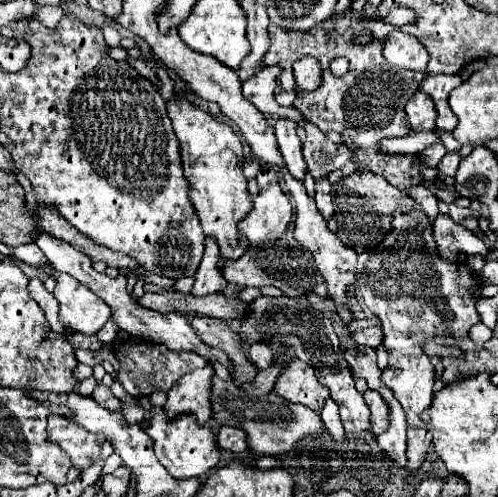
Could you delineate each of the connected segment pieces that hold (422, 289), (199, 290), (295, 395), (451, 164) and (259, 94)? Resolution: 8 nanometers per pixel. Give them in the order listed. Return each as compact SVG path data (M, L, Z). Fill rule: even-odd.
M414 206L408 214L396 210L392 214L392 228L382 242L358 256L356 288L362 294L364 304L374 316L380 318L384 330L384 348L388 350L388 368L382 374L382 382L392 388L394 396L402 404L408 420L408 470L420 470L426 460L426 452L432 442L420 414L432 402L432 388L436 368L422 350L422 346L436 336L448 336L462 340L468 336L470 326L480 322L476 302L482 298L482 280L474 270L464 268L458 262L440 258L436 250L432 220L420 206Z
M208 238L204 258L202 258L198 272L194 276L196 278L196 282L192 286L194 296L220 292L226 286L226 280L224 280L224 276L220 274L220 268L218 268L218 260L220 260L220 248L214 244L214 238Z
M292 358L288 364L284 364L280 376L276 378L274 392L290 402L300 402L316 412L322 410L328 394L328 388L320 384L316 378L316 372L306 362L300 362L298 358Z
M448 152L442 162L438 164L438 172L442 176L448 176L448 178L454 178L456 176L456 170L458 170L458 164L460 164L460 156L458 152Z
M266 66L254 78L248 78L242 84L242 90L244 90L246 98L252 98L254 106L258 106L258 110L264 112L266 116L278 114L282 118L290 118L290 120L302 124L302 120L304 120L302 114L296 114L294 108L282 108L274 100L274 88L276 88L278 74L280 74L280 66Z

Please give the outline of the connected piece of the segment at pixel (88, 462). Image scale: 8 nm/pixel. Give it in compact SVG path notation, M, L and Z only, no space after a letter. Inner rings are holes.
M64 416L48 418L48 436L52 444L60 446L72 458L72 466L78 470L86 470L100 460L100 450L106 440L104 436L96 436L76 424L70 424Z

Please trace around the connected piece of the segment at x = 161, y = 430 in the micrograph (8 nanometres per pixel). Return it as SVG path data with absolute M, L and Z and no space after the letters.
M152 406L150 414L152 416L148 418L144 430L154 440L154 452L160 464L170 470L174 478L196 478L218 464L220 450L216 446L214 434L200 426L192 414L184 414L184 418L176 418L176 422L168 422L168 418L164 418L164 406Z

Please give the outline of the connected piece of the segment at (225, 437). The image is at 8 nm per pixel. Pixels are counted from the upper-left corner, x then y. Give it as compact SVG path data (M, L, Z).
M220 426L218 446L224 450L230 450L230 452L246 452L248 444L246 444L244 430L240 430L236 426Z

